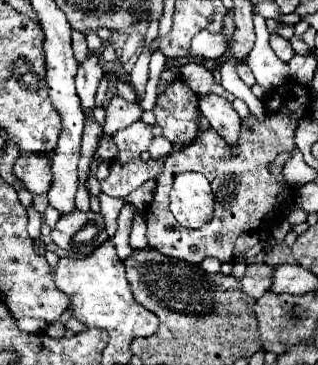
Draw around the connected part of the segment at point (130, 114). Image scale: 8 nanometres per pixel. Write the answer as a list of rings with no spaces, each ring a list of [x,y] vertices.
[[[113,97],[109,101],[109,105],[107,105],[107,117],[105,117],[103,131],[107,135],[113,135],[115,131],[125,129],[131,123],[139,121],[141,113],[143,113],[143,109],[137,103],[129,103],[129,101],[121,99],[121,97]]]

